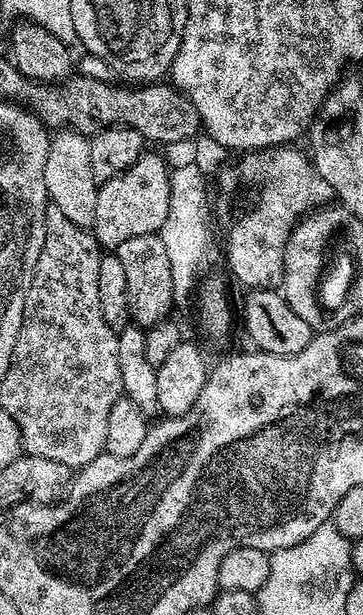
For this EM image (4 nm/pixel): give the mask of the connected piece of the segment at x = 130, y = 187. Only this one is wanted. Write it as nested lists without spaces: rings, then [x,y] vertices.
[[[154,150],[143,151],[142,156],[128,170],[101,183],[96,198],[95,217],[93,218],[94,227],[92,229],[99,247],[106,250],[117,250],[125,239],[158,232],[162,223],[166,220],[170,206],[169,182],[171,169],[160,155],[150,151]]]

